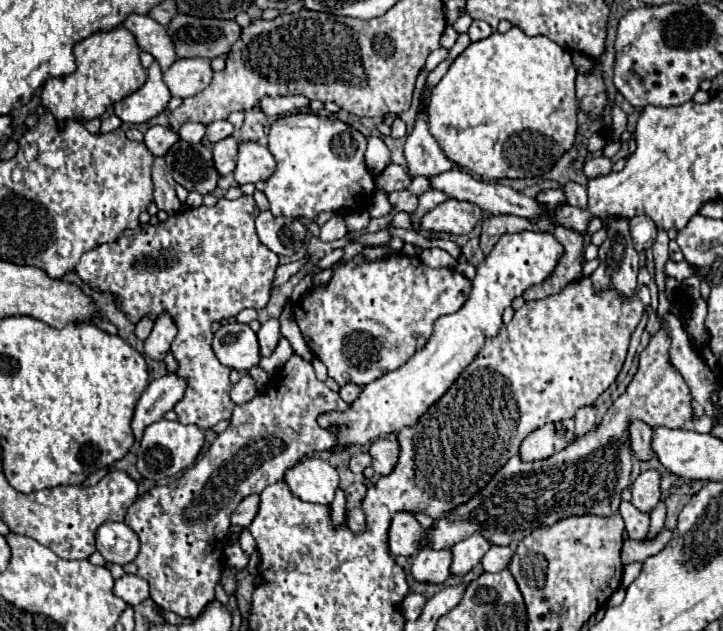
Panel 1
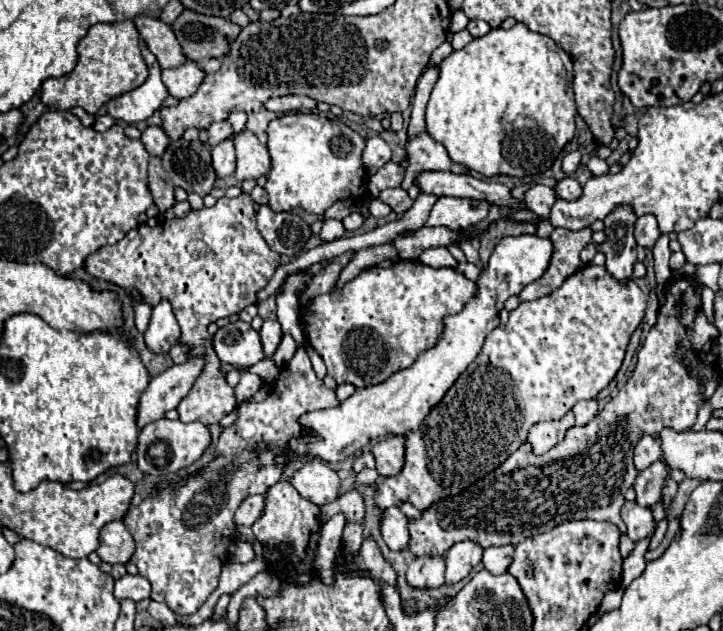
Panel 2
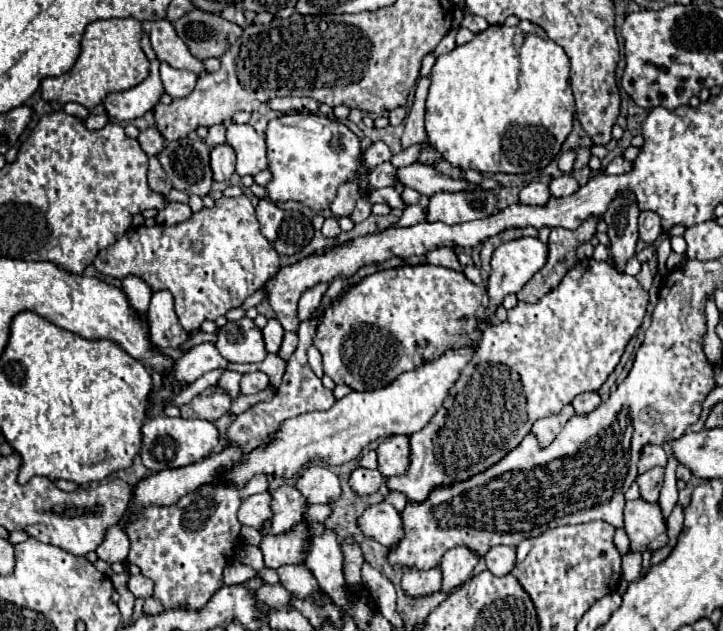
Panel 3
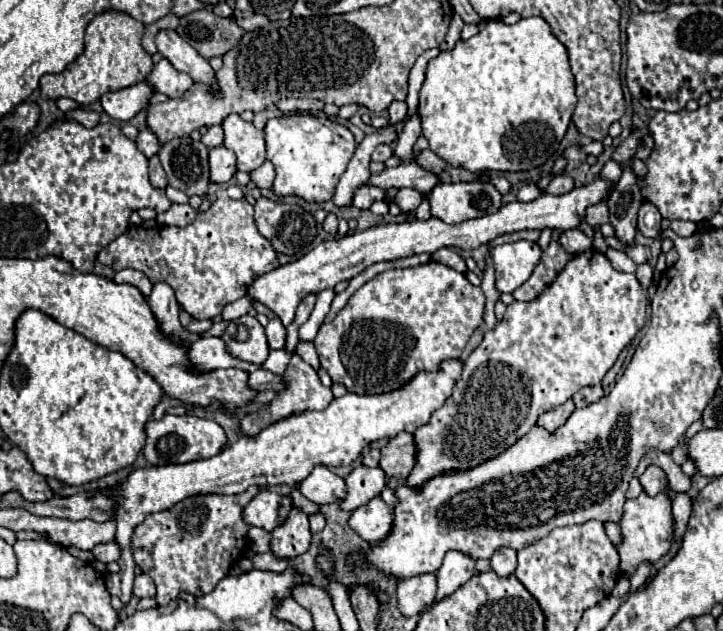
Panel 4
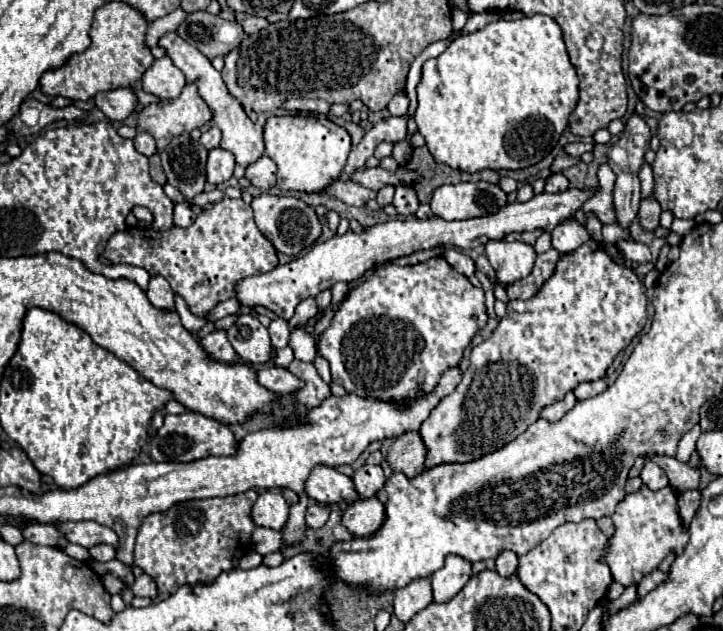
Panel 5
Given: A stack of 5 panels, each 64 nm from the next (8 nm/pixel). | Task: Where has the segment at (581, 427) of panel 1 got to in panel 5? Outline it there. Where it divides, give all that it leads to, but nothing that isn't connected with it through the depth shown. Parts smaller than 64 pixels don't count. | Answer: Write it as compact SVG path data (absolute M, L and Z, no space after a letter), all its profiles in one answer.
M600 378L600 380L594 380L594 382L582 382L574 388L574 394L578 400L586 400L588 396L596 396L600 392L604 392L604 388L608 388L608 382L606 378Z

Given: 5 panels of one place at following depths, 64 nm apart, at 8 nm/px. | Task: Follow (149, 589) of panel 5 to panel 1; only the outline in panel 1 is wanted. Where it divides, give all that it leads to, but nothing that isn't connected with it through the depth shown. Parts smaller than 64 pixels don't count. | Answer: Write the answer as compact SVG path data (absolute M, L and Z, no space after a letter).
M124 574L122 578L118 578L114 584L114 594L132 606L140 604L150 596L148 582L136 574Z

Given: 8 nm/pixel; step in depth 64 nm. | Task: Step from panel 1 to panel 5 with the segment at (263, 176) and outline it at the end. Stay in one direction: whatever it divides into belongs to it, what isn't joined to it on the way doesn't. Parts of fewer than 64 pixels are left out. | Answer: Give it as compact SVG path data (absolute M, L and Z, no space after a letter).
M176 32L164 34L164 36L160 38L160 46L166 48L166 54L168 54L168 56L172 58L172 62L184 72L186 80L198 86L200 98L208 104L208 108L210 108L210 112L212 112L212 122L214 122L214 124L220 128L220 132L222 132L220 148L232 152L232 154L236 156L236 164L240 164L242 168L246 168L248 164L256 162L256 160L264 154L262 134L258 134L258 132L254 130L254 124L252 124L252 120L248 118L244 106L240 104L238 98L234 98L234 96L228 92L228 88L226 88L220 72L214 70L212 62L210 62L198 48L190 46L188 42L184 42Z

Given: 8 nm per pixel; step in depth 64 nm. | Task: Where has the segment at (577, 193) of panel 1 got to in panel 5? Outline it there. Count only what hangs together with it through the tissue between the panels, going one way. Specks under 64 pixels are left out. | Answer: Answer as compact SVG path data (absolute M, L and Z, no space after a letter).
M552 174L548 176L546 180L546 186L544 186L544 192L562 192L568 188L568 180L564 174Z

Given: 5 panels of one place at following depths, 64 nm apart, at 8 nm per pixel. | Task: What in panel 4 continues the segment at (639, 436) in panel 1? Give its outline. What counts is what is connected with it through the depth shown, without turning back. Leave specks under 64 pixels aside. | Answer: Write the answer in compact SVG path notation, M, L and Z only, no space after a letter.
M656 450L648 452L648 456L642 458L642 462L638 464L638 468L634 470L634 476L642 476L642 472L644 472L644 468L646 468L648 464L656 464L656 466L660 466L660 468L666 472L666 476L668 476L668 480L670 480L670 488L672 488L674 492L688 492L688 490L692 488L692 478L686 476L686 474L682 472L682 468L680 468L668 454L656 452Z

